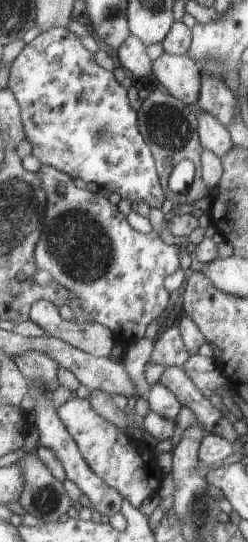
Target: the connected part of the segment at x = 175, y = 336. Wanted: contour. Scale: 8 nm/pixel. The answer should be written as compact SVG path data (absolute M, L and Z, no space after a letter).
M175 325L164 330L162 336L155 341L149 363L182 367L189 358L190 352L186 350L182 334Z

